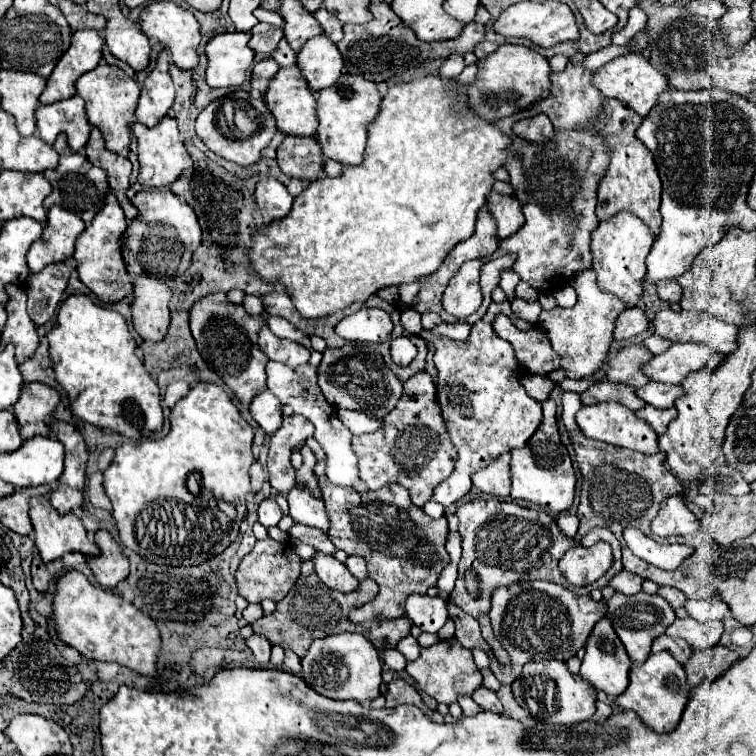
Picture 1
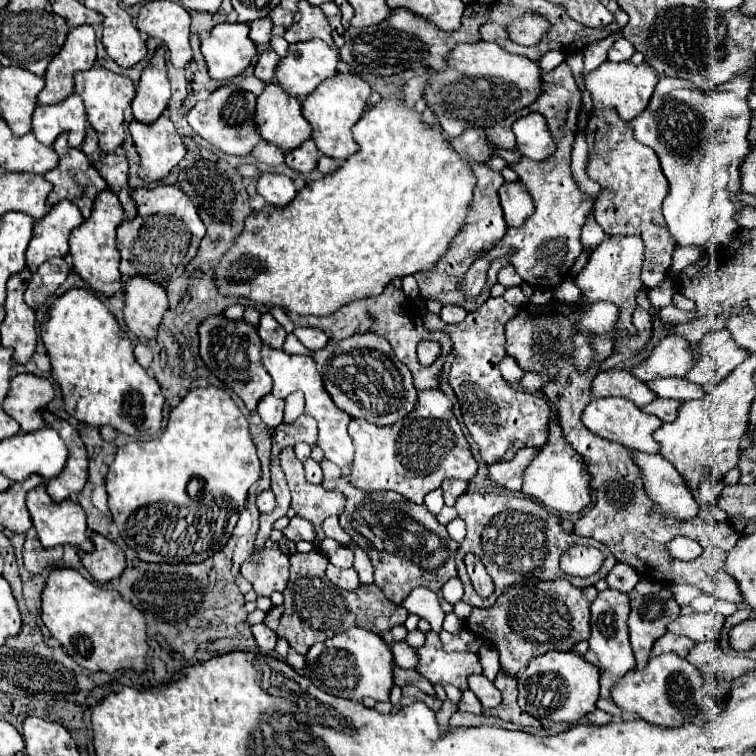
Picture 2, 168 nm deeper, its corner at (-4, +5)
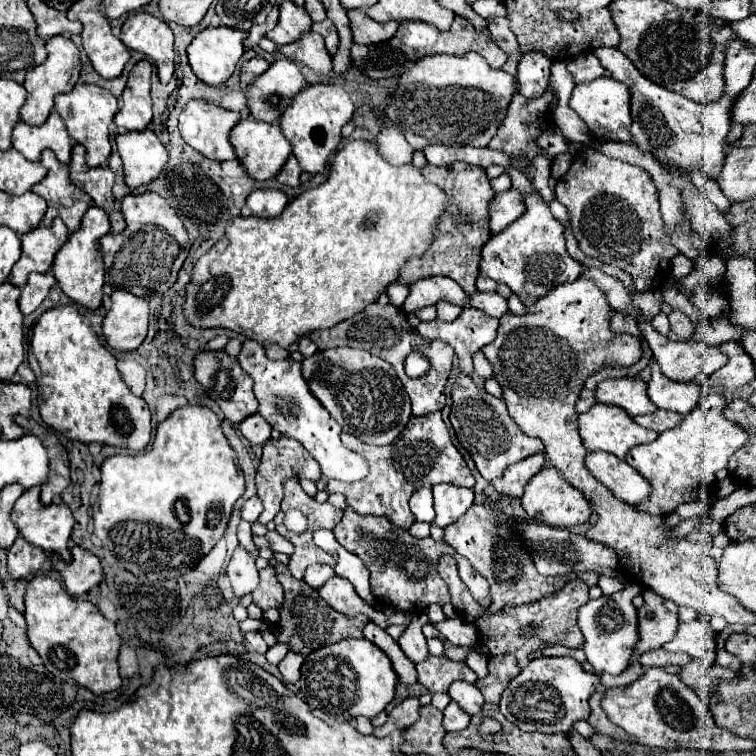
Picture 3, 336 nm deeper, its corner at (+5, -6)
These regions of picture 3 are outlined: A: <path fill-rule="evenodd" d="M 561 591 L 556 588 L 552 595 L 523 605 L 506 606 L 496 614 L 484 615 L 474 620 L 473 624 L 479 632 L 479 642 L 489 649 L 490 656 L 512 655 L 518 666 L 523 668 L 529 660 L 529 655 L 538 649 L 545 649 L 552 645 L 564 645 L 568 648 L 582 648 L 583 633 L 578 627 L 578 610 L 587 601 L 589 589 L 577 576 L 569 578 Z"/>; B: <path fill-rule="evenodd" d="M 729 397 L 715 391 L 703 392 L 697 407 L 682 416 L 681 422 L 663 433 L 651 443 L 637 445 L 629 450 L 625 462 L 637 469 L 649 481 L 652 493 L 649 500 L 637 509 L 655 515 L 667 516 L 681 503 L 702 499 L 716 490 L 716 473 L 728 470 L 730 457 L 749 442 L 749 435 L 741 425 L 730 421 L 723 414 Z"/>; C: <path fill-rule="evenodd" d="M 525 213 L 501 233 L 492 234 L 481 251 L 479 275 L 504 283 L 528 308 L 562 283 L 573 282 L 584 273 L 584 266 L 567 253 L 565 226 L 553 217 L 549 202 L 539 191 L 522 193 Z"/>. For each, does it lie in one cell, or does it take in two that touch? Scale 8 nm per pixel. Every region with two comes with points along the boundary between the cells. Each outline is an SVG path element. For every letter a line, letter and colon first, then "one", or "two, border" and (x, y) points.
A: one
B: one
C: one

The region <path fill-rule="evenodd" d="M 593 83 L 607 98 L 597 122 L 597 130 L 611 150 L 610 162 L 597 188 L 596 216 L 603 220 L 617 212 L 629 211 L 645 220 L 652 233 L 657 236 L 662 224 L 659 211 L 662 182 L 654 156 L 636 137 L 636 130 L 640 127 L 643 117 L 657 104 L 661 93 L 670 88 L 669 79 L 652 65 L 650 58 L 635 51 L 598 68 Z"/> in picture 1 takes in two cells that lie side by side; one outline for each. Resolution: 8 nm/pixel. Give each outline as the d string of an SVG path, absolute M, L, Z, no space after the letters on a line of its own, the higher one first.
M637 51L613 59L598 68L593 83L602 91L603 96L619 99L622 103L634 109L640 117L647 115L657 104L661 93L670 88L668 77L652 65L650 58L644 57L641 52Z
M607 98L597 130L610 147L611 158L597 188L596 216L599 220L607 219L620 211L629 211L641 217L657 236L662 224L659 211L661 204L662 182L654 156L646 145L636 137L643 117L619 99Z

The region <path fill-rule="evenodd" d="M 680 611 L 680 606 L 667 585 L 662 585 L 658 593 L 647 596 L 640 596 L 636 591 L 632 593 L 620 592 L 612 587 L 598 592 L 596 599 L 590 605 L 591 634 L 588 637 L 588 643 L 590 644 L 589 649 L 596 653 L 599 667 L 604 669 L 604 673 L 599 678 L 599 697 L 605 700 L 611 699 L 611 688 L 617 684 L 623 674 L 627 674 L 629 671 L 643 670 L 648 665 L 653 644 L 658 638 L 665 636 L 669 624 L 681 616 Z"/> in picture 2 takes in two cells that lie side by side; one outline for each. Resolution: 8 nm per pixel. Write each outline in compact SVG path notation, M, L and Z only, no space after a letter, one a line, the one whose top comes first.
M662 585L654 595L640 596L636 591L629 595L631 609L627 623L636 662L633 671L638 671L648 665L653 644L665 636L669 624L681 616L681 609L667 585Z
M608 587L603 592L599 591L596 599L591 602L590 605L590 626L591 634L588 637L589 649L596 653L596 657L599 663L599 667L604 669L604 673L599 678L600 692L599 697L605 700L611 699L611 688L617 684L622 678L623 674L627 674L629 671L633 671L636 666L635 658L631 648L631 642L629 638L628 617L631 609L631 598L629 593L620 592L620 590Z

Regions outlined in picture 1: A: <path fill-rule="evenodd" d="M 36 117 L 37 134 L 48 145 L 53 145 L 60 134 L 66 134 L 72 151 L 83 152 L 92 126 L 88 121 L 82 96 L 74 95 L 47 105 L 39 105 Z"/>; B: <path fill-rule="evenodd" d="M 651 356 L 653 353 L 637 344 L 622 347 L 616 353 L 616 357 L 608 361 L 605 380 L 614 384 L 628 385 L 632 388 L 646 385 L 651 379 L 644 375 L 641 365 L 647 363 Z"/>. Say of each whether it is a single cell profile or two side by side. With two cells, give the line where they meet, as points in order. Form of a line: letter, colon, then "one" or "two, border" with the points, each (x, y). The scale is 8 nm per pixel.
A: one
B: one

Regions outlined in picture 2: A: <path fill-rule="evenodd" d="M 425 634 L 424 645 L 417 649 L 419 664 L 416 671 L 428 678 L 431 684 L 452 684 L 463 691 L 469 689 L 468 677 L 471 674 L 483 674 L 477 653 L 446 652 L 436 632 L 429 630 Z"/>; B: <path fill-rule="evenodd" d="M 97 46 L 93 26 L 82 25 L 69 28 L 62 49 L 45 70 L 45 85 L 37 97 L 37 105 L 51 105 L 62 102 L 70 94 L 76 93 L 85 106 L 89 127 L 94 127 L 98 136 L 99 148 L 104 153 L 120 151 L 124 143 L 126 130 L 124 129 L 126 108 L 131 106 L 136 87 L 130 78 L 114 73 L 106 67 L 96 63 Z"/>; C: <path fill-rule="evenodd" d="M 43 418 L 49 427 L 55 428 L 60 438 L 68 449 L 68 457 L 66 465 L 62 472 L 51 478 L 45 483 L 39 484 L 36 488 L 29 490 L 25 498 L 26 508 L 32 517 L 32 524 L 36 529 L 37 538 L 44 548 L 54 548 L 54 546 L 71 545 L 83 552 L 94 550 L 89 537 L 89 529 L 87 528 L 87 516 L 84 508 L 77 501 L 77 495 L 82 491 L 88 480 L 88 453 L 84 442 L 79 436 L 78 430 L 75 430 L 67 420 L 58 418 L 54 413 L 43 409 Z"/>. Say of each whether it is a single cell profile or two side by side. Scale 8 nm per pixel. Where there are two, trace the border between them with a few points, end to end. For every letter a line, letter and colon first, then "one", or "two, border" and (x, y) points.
A: one
B: two, border (95, 64), (87, 69), (77, 71), (72, 76), (74, 92)
C: two, border (46, 482), (46, 490), (55, 501), (66, 498), (76, 499)

